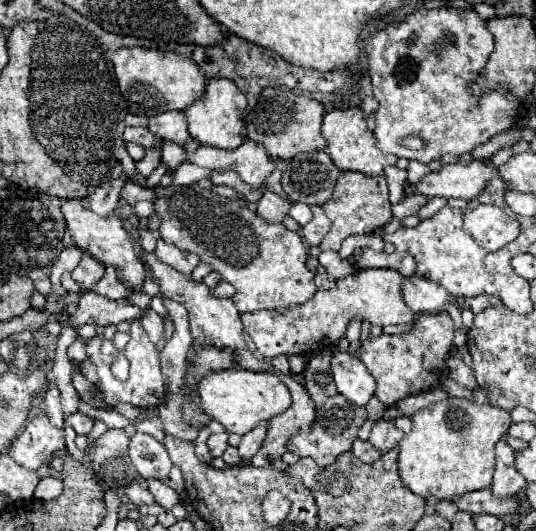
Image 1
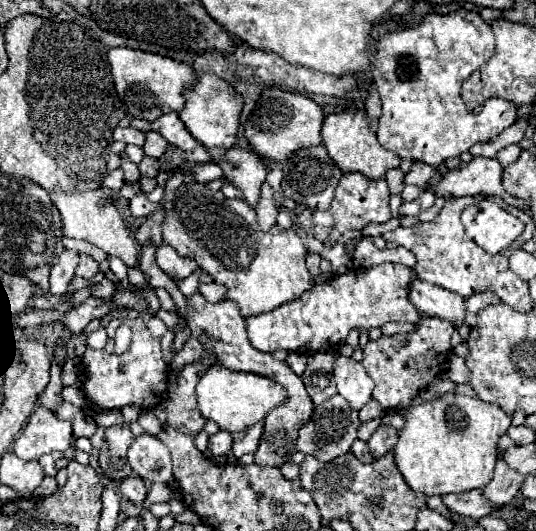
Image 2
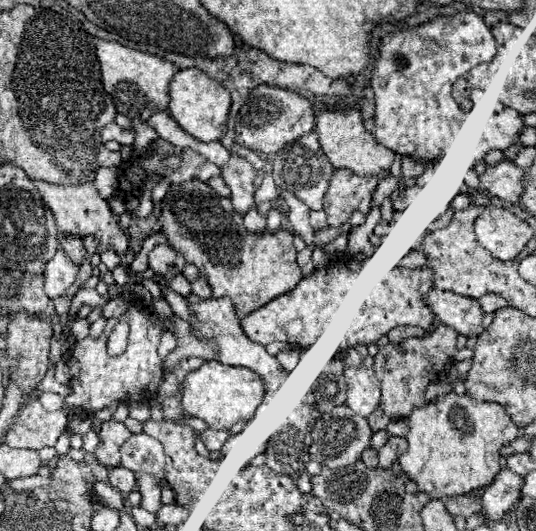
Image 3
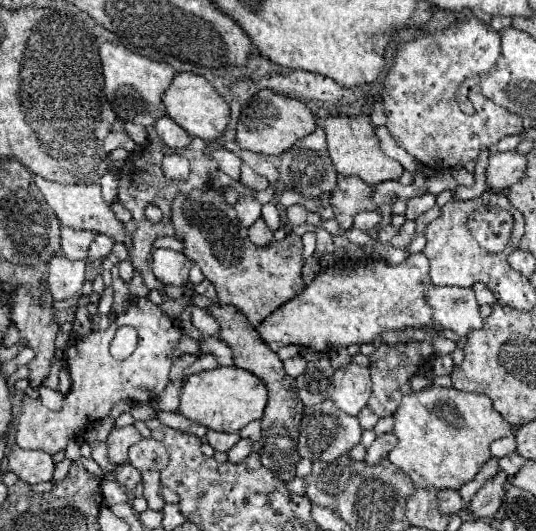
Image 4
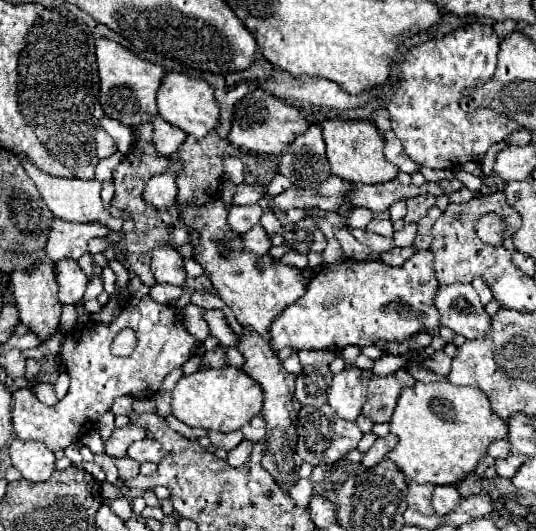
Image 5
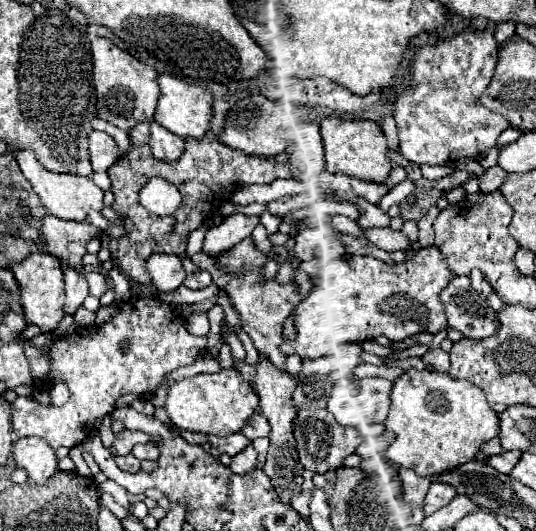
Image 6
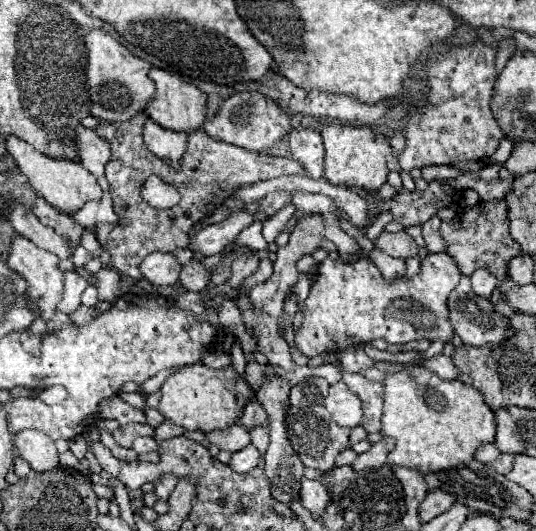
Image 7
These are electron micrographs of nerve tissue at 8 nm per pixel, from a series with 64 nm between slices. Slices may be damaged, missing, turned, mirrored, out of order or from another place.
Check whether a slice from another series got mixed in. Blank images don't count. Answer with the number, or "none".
none

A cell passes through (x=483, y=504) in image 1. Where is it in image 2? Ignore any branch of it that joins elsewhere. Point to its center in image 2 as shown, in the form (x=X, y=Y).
(x=470, y=503)

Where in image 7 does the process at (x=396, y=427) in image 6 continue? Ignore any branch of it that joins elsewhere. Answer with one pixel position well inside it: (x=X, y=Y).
(x=437, y=424)

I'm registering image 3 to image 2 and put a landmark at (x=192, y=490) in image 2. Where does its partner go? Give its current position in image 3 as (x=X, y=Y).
(x=187, y=487)

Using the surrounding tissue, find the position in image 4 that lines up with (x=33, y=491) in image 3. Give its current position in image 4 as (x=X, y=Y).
(x=45, y=498)

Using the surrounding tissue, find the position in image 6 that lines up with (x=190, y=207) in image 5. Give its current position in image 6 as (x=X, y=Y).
(x=191, y=211)

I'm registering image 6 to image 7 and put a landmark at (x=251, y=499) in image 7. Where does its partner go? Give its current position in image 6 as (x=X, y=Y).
(x=252, y=503)

